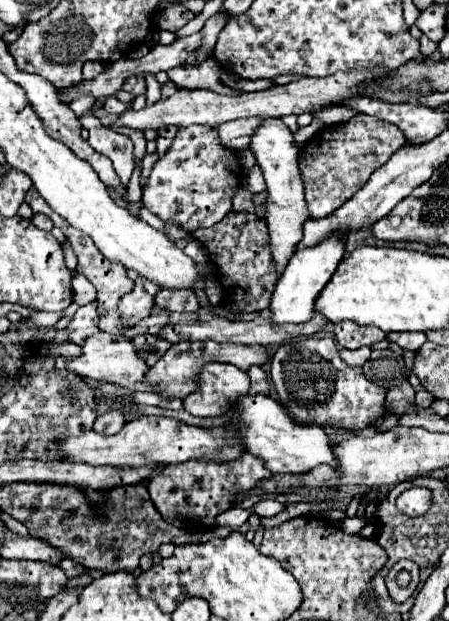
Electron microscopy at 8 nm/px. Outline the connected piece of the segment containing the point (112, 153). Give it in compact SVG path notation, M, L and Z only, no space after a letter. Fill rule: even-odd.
M94 115L80 117L82 127L90 131L88 143L102 155L106 155L114 163L114 171L120 177L120 183L126 187L134 169L134 143L130 137L120 135L108 127L102 127Z

